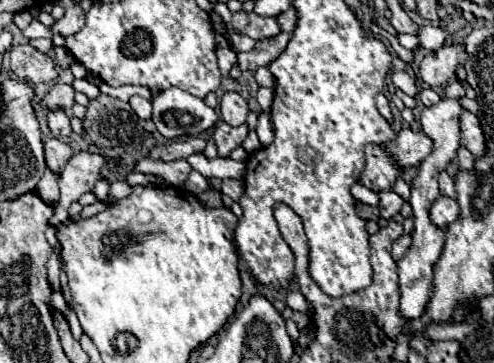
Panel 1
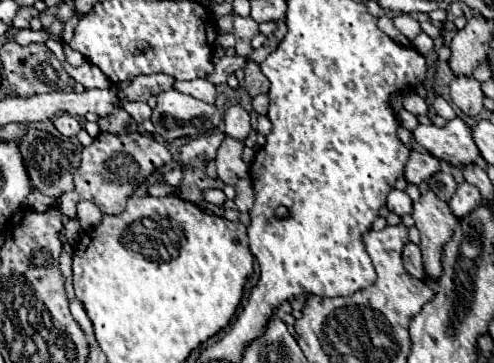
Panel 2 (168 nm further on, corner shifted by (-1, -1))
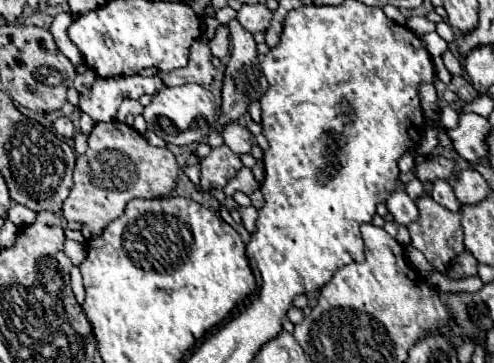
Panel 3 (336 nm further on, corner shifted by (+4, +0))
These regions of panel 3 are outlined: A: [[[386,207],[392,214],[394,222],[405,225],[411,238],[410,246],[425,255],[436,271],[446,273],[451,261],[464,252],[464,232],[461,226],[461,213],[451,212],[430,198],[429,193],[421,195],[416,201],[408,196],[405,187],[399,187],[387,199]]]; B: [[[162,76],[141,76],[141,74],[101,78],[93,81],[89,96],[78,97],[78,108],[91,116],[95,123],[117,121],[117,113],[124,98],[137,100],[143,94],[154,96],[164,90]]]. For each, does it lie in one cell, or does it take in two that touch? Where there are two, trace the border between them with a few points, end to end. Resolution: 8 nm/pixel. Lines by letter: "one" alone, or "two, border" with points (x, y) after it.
A: two, border (416, 201), (415, 204), (419, 212), (418, 218), (406, 227)
B: one

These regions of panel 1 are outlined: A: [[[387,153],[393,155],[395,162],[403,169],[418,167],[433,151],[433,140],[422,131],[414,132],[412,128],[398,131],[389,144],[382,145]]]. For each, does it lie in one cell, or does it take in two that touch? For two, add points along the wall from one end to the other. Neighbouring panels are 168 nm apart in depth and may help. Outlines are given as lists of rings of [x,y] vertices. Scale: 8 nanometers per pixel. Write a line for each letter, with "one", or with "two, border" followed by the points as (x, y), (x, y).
A: one

